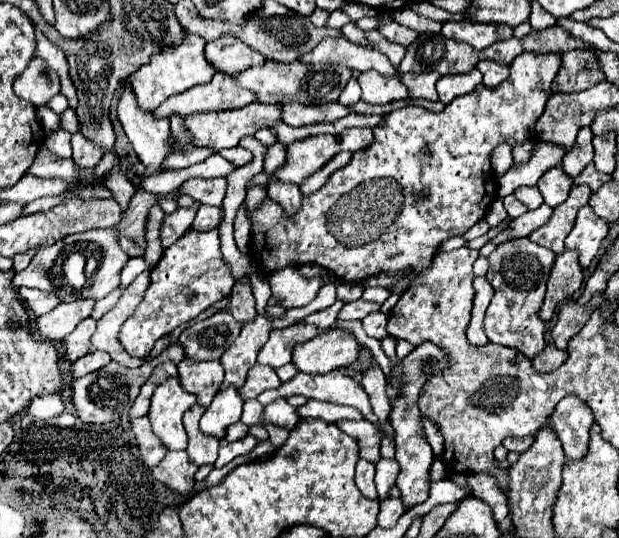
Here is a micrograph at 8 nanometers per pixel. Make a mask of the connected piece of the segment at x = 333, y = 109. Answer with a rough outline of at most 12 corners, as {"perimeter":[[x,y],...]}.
{"perimeter":[[338,101],[282,105],[290,127],[332,123],[352,113]]}

